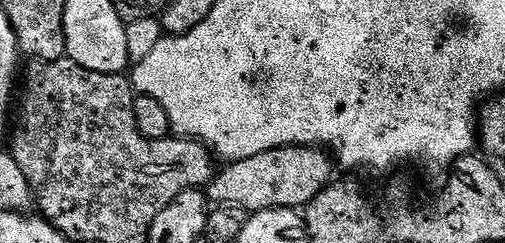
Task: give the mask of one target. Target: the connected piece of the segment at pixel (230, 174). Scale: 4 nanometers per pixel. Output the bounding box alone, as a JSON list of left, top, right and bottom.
[207,146,335,212]

